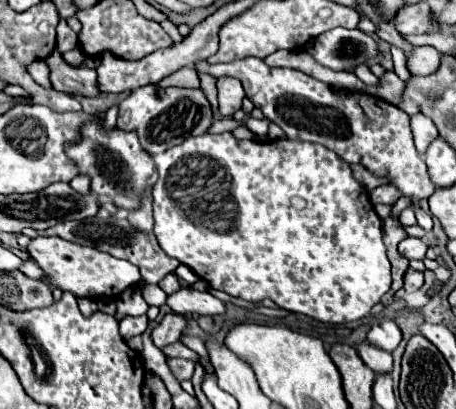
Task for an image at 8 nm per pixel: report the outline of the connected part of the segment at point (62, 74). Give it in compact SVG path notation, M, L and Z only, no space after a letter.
M55 49L43 59L49 65L49 81L57 91L65 91L71 95L95 97L99 89L95 89L95 71L93 69L75 69L65 63L61 53Z

